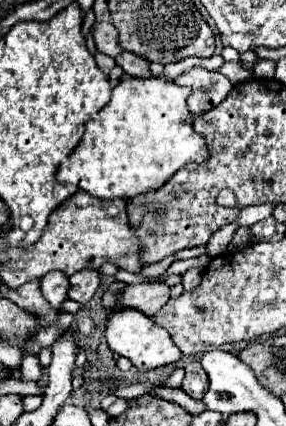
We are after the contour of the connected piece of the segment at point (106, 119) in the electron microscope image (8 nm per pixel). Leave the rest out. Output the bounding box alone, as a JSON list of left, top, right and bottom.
[57,77,207,199]

